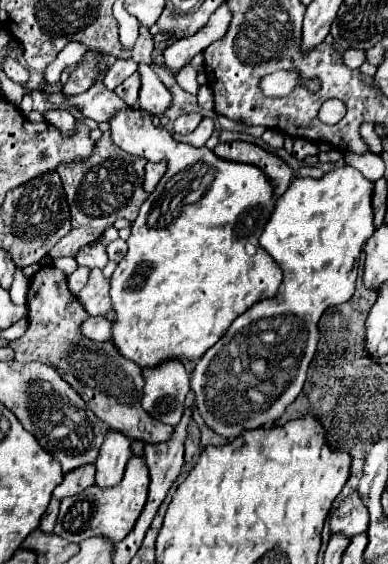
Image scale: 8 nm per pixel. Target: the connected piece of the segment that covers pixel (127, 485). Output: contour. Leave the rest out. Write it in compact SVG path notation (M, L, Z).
M131 455L131 459L127 461L125 475L123 475L121 483L117 483L115 487L91 485L85 491L81 491L73 497L65 497L61 501L61 511L57 517L55 533L71 543L81 543L93 535L103 535L117 543L133 531L133 527L145 507L145 501L147 501L147 487L149 487L149 475L147 475L145 455Z

